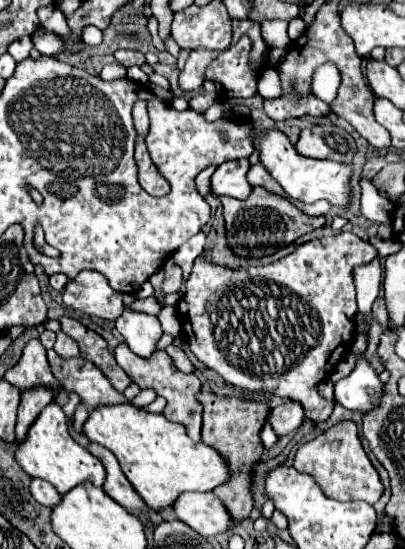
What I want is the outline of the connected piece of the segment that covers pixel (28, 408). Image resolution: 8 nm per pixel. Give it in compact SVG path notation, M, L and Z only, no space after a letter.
M28 389L28 393L22 393L18 423L16 423L16 443L22 443L26 439L30 425L36 421L40 411L52 401L54 397L52 393L48 393L48 389Z

